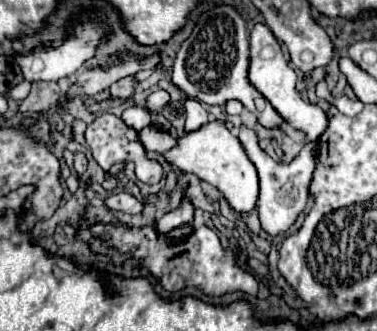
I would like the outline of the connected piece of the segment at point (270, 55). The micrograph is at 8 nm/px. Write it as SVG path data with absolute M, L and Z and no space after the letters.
M256 23L254 29L252 29L252 35L250 35L248 81L260 93L264 93L264 97L272 105L278 105L278 111L282 113L282 117L286 119L286 123L290 123L290 125L294 125L294 129L306 133L306 141L316 141L326 131L326 127L328 127L326 113L318 105L302 101L302 97L296 91L296 81L298 81L296 73L288 67L288 63L286 63L286 59L282 55L282 49L280 49L276 37L272 35L272 31L266 25L262 25L262 23Z

